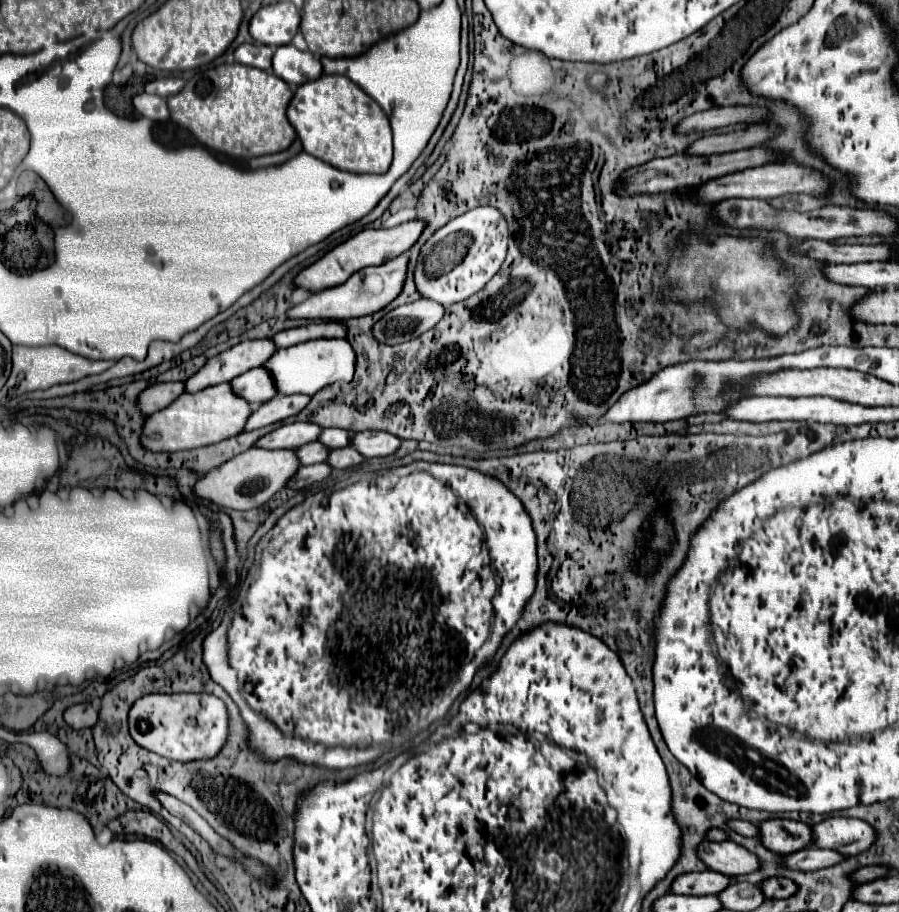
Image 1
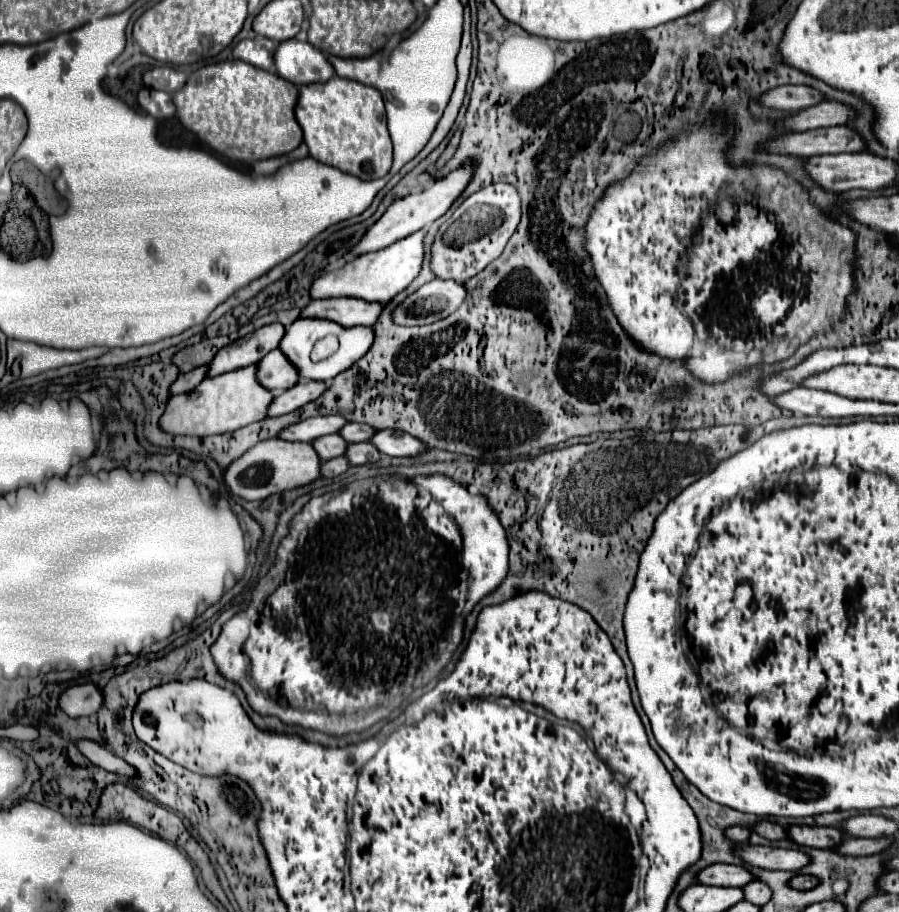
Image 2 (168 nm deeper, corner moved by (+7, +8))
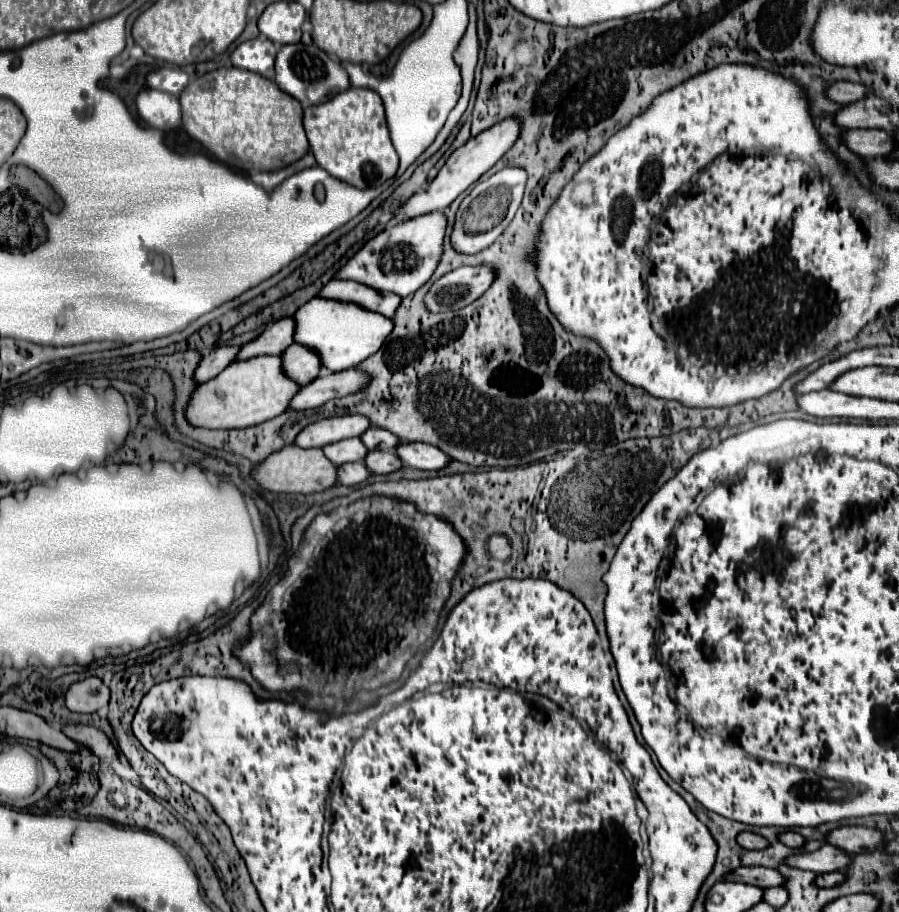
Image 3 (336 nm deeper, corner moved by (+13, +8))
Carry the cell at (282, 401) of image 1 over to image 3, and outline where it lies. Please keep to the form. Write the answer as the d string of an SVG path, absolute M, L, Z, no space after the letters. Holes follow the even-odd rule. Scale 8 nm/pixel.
M356 368L332 372L332 374L320 374L310 384L302 386L296 396L290 400L288 410L308 410L318 408L324 402L332 398L342 398L348 394L354 394L356 390L364 388L368 384L366 374L362 374Z

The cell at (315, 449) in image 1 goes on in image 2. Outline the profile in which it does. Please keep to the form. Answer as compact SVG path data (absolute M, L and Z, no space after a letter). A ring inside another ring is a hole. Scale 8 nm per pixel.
M330 434L330 436L318 438L316 442L312 442L312 446L322 460L330 460L330 458L344 456L348 442L344 438L340 438L340 434Z

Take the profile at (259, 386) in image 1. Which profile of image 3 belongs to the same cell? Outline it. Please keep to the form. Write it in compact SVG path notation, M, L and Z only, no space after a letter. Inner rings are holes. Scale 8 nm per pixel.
M292 344L288 346L282 354L282 368L284 374L294 380L296 384L304 386L308 382L312 382L318 374L320 374L320 360L316 358L316 354L312 354L312 350L308 350L306 346L298 346Z

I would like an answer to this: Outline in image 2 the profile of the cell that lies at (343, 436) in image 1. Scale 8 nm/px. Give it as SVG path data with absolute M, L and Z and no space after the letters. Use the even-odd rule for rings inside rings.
M350 422L340 430L340 436L346 438L346 442L350 442L350 444L352 442L368 442L374 434L376 434L376 428L366 426L366 424L356 424L356 422Z

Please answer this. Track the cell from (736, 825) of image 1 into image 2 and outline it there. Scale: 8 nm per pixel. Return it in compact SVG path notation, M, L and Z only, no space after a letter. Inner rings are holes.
M768 820L758 822L758 824L754 826L754 830L756 830L760 836L768 838L768 840L784 840L784 838L788 838L788 830L786 830L784 826L774 824L774 822L768 822Z

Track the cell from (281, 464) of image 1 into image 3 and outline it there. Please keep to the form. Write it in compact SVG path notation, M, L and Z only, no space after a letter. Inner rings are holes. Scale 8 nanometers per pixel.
M284 446L264 458L260 464L252 468L252 480L268 490L268 492L284 492L284 494L312 494L326 490L336 484L336 466L322 454L320 448L304 450L300 446Z

